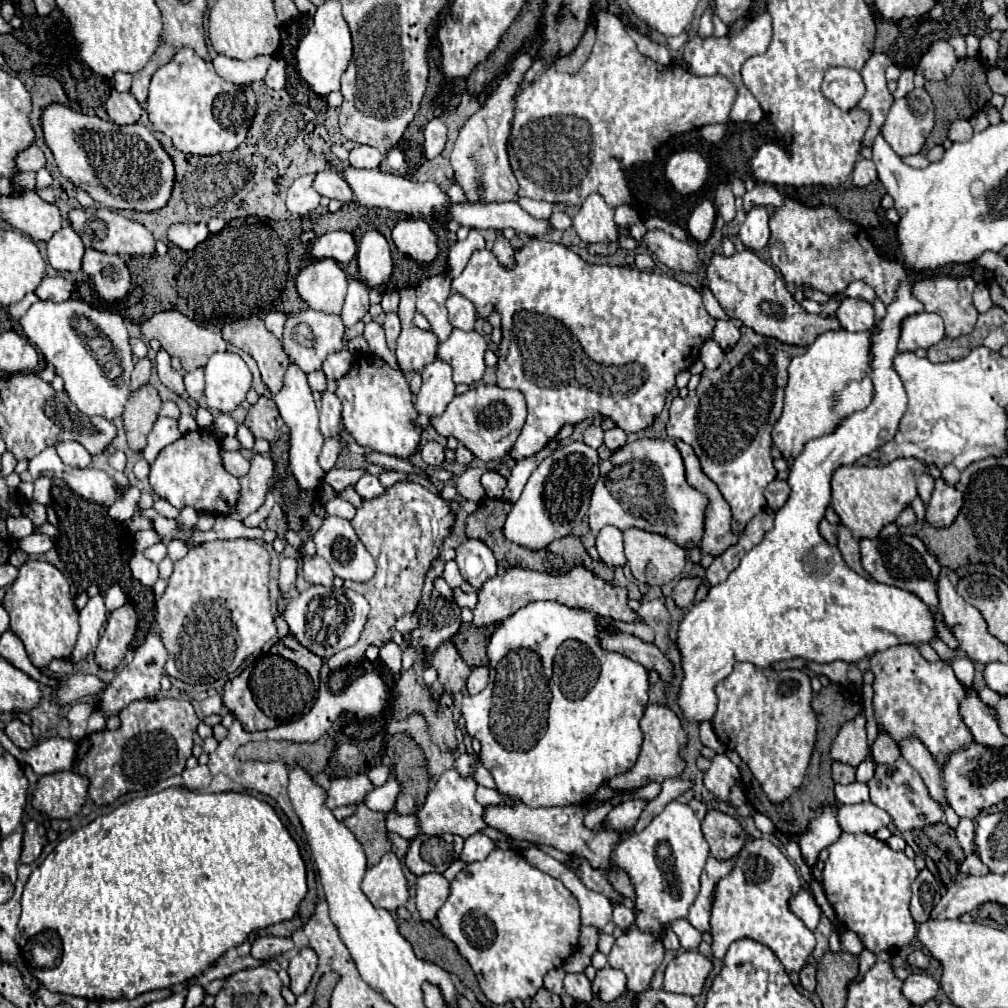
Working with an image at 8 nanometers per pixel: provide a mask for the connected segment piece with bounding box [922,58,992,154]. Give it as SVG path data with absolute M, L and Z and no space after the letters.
M958 60L952 76L948 76L948 80L942 80L942 82L926 82L924 88L928 90L928 94L932 96L932 102L934 102L934 108L936 108L936 124L934 124L934 130L932 134L928 136L926 140L926 146L924 146L924 154L936 146L936 144L942 144L946 140L946 134L948 134L948 126L958 120L958 118L970 118L974 114L972 110L972 104L970 100L972 98L982 98L984 104L990 100L992 96L992 90L988 88L986 84L986 66L982 66L978 60Z

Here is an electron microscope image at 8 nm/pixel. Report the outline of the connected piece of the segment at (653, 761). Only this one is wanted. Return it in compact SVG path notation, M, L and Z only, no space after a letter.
M648 704L642 716L642 732L644 732L644 744L638 756L638 762L634 768L630 768L624 774L618 774L610 780L610 788L620 788L620 790L636 790L642 788L650 782L664 782L666 778L678 778L684 772L684 758L680 756L682 748L688 744L688 734L684 732L680 718L662 704Z

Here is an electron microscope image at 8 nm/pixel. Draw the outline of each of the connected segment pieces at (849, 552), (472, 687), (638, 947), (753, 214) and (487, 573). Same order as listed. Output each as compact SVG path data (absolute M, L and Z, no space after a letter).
M838 532L838 534L840 534L840 536L838 536L838 548L840 548L842 556L844 556L844 562L846 562L854 572L860 572L860 576L864 576L864 578L870 580L870 576L864 572L864 568L862 568L862 564L860 564L860 548L858 548L858 542L852 538L850 532Z
M480 666L480 668L474 668L468 682L466 682L466 690L468 694L478 694L486 688L488 684L488 668L486 666Z
M632 928L630 932L616 938L608 954L610 966L620 968L626 974L628 990L632 992L648 990L648 984L656 968L662 964L662 958L662 940L654 934L638 932L638 928Z
M752 208L738 232L740 240L750 250L762 250L768 244L770 228L768 228L768 210L766 208Z
M466 540L456 548L456 564L460 566L460 574L466 582L470 582L476 590L484 580L496 576L496 558L492 550L480 540Z

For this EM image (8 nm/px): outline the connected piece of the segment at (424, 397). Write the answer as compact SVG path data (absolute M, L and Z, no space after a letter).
M440 358L422 370L422 380L424 384L416 394L414 408L418 412L416 424L426 430L430 426L430 418L444 412L452 402L456 384L452 382L452 366Z

